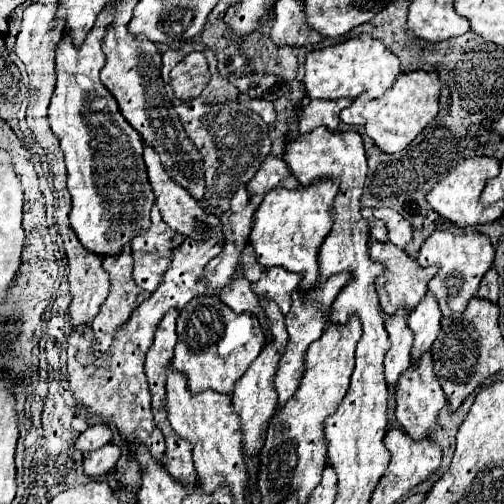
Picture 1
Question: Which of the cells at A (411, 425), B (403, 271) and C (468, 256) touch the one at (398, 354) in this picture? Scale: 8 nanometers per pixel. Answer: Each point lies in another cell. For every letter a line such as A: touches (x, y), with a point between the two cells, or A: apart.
A: touches (402, 372)
B: touches (396, 310)
C: apart

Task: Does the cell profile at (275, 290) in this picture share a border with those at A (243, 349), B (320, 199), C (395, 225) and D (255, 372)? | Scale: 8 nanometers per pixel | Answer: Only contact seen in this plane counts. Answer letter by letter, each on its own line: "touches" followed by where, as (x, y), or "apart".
A: apart
B: touches (288, 271)
C: apart
D: touches (275, 304)

